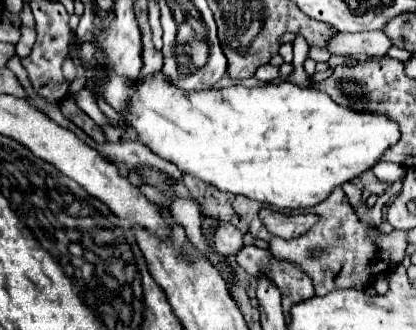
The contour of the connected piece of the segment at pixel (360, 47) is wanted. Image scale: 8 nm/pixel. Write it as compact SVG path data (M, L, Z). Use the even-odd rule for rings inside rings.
M381 30L375 32L337 32L333 38L329 38L329 42L323 46L327 52L331 52L331 56L359 56L359 54L367 54L367 56L383 56L387 54L391 46L391 40L387 40L387 36Z

